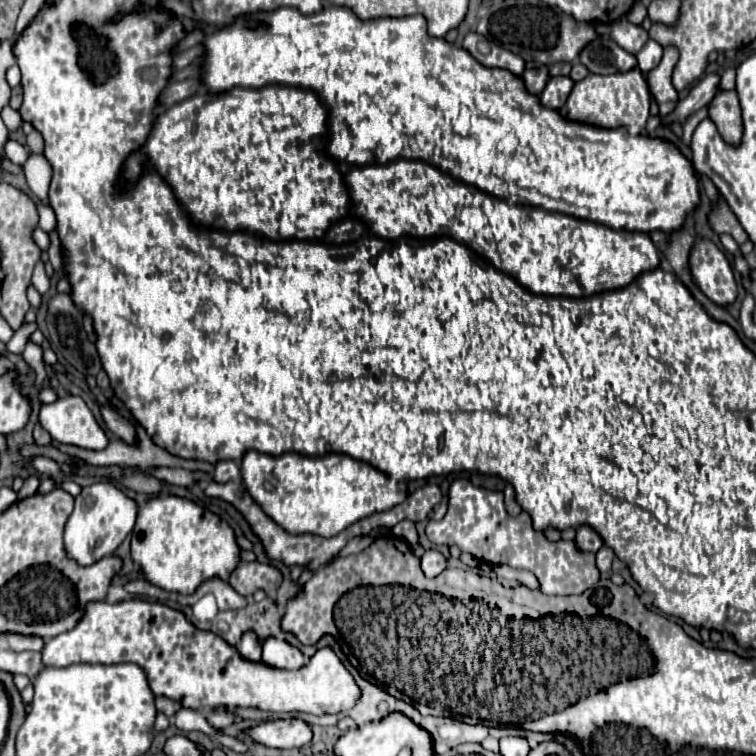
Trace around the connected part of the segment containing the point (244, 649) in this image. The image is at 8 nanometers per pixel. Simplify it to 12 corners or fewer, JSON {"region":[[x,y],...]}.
{"region":[[254,630],[242,634],[236,650],[246,660],[260,660],[262,646]]}

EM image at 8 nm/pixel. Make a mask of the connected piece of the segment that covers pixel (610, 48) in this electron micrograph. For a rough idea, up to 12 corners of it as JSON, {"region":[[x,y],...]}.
{"region":[[596,38],[578,60],[594,74],[626,72],[638,64],[610,38]]}

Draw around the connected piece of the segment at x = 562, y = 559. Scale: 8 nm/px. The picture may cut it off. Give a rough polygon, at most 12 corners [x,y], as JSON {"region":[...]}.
{"region":[[450,486],[434,544],[530,570],[544,594],[582,594],[592,552],[548,542],[502,492]]}

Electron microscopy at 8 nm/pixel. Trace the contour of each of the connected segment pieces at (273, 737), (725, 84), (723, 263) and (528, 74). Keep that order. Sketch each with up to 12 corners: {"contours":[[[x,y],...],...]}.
{"contours":[[[300,718],[262,722],[248,734],[272,748],[302,748],[312,740]],[[730,67],[721,76],[720,88],[733,90],[736,69]],[[698,240],[690,270],[700,290],[720,306],[738,288],[726,256]],[[548,66],[524,70],[522,80],[530,94],[540,94],[550,80]]]}

